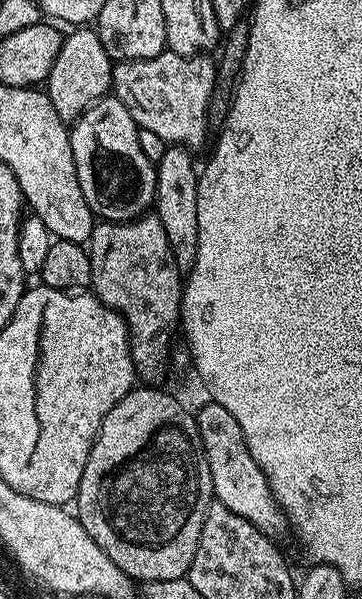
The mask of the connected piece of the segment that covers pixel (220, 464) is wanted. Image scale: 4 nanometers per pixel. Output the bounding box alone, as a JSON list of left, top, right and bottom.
[195,400,290,539]

